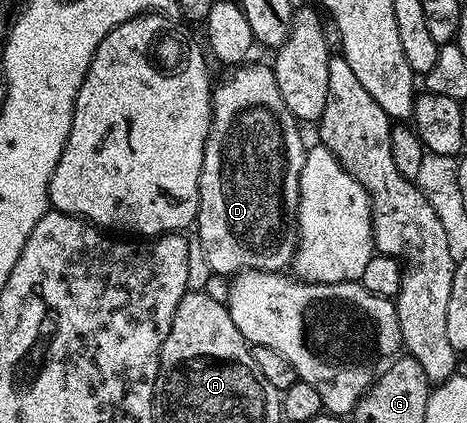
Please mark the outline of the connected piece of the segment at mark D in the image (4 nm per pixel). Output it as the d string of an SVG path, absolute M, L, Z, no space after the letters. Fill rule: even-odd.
M243 63L232 68L211 94L211 130L205 143L199 180L197 239L205 251L212 274L234 275L242 269L278 273L294 262L299 220L299 180L308 146L303 145L300 122L285 107L277 88L274 68Z

